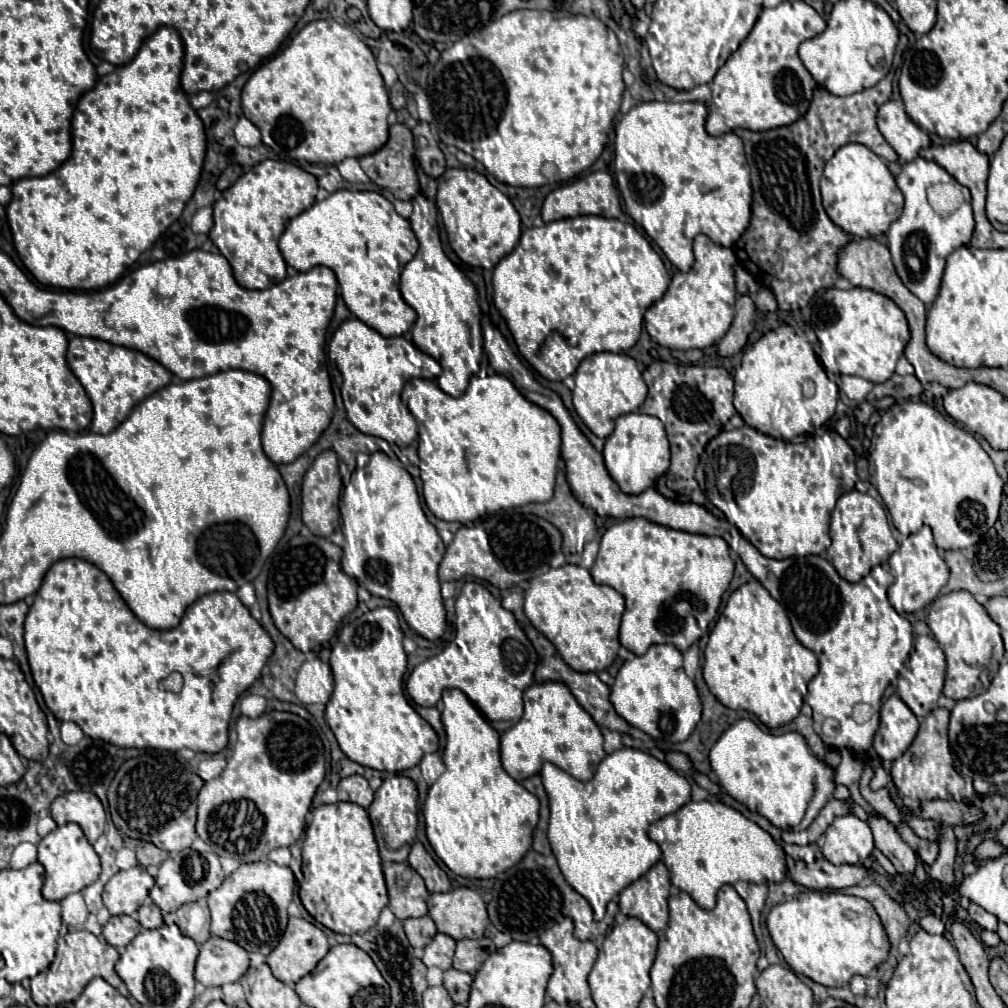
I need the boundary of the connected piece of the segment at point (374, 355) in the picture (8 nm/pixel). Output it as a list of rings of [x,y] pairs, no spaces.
[[[347,319],[339,325],[329,341],[327,357],[329,373],[336,383],[341,383],[347,417],[361,433],[381,437],[399,447],[407,447],[413,439],[417,439],[419,425],[402,402],[401,392],[409,379],[435,379],[441,373],[441,367],[433,357],[403,336],[379,335],[359,319]]]

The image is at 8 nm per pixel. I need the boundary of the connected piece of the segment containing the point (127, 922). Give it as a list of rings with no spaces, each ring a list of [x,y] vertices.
[[[129,915],[111,917],[109,923],[103,927],[105,941],[117,949],[125,947],[137,933],[139,933],[139,923],[135,919],[131,919]]]

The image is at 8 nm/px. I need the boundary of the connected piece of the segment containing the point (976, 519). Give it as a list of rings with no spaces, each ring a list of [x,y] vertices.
[[[903,401],[891,405],[881,415],[879,423],[873,427],[873,439],[867,461],[869,461],[871,483],[883,497],[883,503],[891,513],[891,521],[901,535],[917,533],[921,525],[929,525],[933,529],[935,545],[939,549],[943,551],[967,549],[971,545],[977,545],[981,537],[999,519],[1005,483],[995,471],[993,461],[989,459],[989,455],[975,437],[959,429],[955,423],[945,419],[927,403]]]

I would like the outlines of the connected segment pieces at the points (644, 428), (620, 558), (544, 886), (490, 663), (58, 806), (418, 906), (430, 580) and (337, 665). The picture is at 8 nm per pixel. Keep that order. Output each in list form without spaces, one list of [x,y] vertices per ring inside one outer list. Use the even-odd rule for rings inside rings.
[[[627,413],[615,421],[615,431],[605,439],[603,459],[609,475],[627,495],[639,495],[653,487],[669,465],[669,441],[663,423],[643,413]]]
[[[633,517],[605,531],[591,577],[595,583],[613,587],[625,599],[619,631],[625,649],[643,655],[649,645],[671,643],[679,651],[687,651],[703,635],[703,623],[717,617],[723,593],[733,579],[733,559],[721,537],[675,531]]]
[[[533,849],[527,851],[527,855],[515,867],[497,875],[495,885],[493,885],[493,897],[487,905],[489,921],[497,931],[507,933],[517,941],[527,941],[527,943],[537,943],[539,933],[543,933],[545,929],[553,925],[555,909],[559,909],[565,917],[573,919],[577,939],[581,941],[597,939],[599,931],[597,931],[597,923],[593,921],[591,905],[563,879],[553,855],[545,857]],[[541,901],[549,901],[551,905],[547,903],[541,905]]]
[[[467,581],[463,585],[463,589],[461,589],[461,593],[455,601],[455,615],[457,615],[455,639],[449,643],[449,646],[445,647],[445,651],[441,651],[439,655],[427,659],[425,663],[419,663],[411,671],[411,675],[405,683],[409,697],[421,707],[433,707],[441,699],[443,689],[457,687],[475,703],[475,707],[489,721],[517,723],[519,717],[523,715],[523,699],[521,699],[523,691],[533,683],[533,671],[537,667],[537,653],[535,653],[531,641],[525,637],[525,633],[519,627],[513,613],[503,609],[501,603],[477,581]]]
[[[71,791],[59,795],[51,803],[51,817],[57,825],[65,825],[69,821],[77,823],[89,843],[95,843],[105,829],[105,809],[99,797],[91,791]]]
[[[407,861],[403,863],[385,863],[383,865],[385,883],[389,891],[389,909],[397,919],[423,917],[427,915],[427,897],[423,879]]]
[[[377,451],[367,467],[352,473],[349,485],[343,488],[339,510],[345,538],[343,571],[371,595],[393,601],[407,625],[421,637],[437,641],[445,631],[445,609],[437,579],[445,545],[423,513],[413,477],[399,461]]]
[[[379,607],[345,623],[333,643],[329,665],[335,691],[327,703],[325,721],[351,761],[377,771],[401,773],[415,767],[425,753],[437,751],[437,733],[417,715],[403,693],[407,655],[393,607]]]

